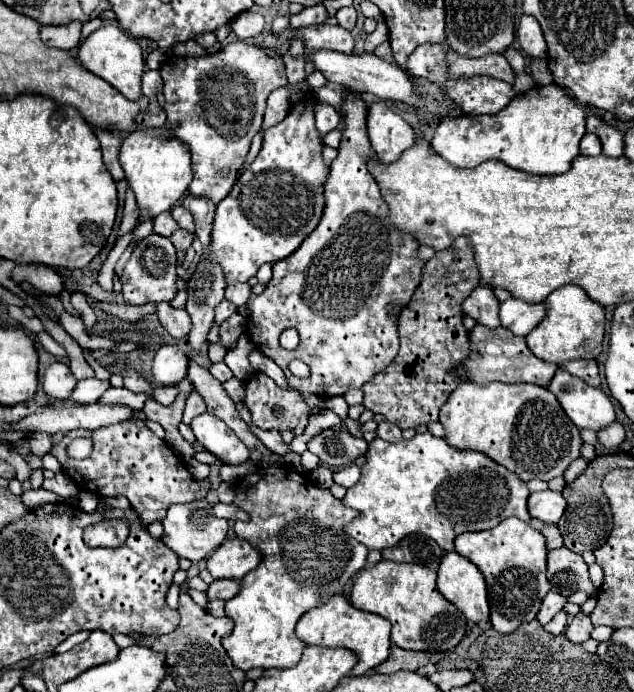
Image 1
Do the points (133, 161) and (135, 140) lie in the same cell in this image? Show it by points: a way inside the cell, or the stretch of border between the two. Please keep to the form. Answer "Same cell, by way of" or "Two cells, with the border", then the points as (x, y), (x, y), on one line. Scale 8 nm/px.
Same cell, by way of (135, 153)

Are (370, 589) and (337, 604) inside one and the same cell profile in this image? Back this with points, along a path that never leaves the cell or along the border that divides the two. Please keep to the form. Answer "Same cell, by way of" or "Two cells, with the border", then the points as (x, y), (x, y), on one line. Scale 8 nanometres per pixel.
Two cells, with the border (349, 599), (354, 607), (368, 613), (375, 613), (390, 621), (392, 624), (392, 643)

